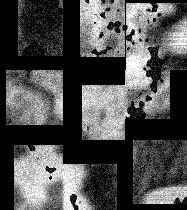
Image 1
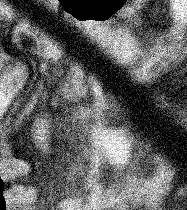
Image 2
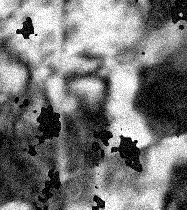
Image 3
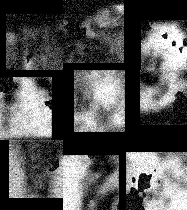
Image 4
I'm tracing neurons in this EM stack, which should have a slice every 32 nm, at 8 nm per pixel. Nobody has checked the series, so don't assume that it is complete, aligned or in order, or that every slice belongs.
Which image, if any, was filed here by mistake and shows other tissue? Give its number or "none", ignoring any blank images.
none

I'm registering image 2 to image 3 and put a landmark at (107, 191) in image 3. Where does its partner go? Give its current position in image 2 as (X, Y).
(104, 185)

